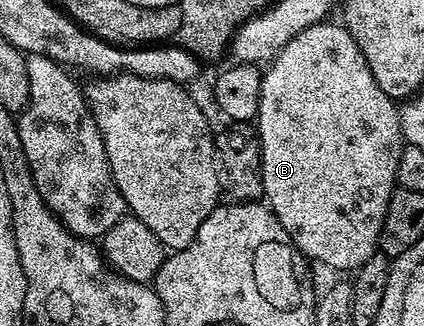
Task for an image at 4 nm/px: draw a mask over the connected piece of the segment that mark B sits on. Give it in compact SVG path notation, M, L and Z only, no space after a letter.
M321 23L306 27L290 43L283 45L276 56L267 62L262 73L262 91L258 99L258 111L254 122L254 130L259 138L260 165L261 165L261 187L263 189L263 200L278 223L286 227L293 245L305 258L313 257L332 269L348 269L355 271L370 255L377 252L380 244L380 232L386 215L386 207L390 203L392 190L397 188L396 172L398 171L398 159L402 148L402 134L400 131L400 109L397 102L382 87L378 87L378 79L370 71L370 63L366 63L366 55L358 51L358 43L354 43L352 36L348 34L343 24L328 25Z

